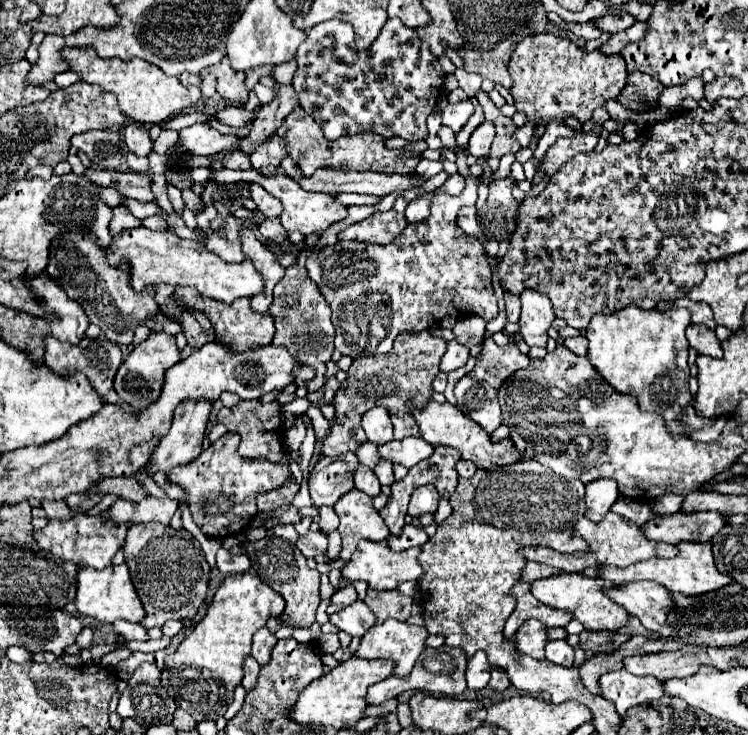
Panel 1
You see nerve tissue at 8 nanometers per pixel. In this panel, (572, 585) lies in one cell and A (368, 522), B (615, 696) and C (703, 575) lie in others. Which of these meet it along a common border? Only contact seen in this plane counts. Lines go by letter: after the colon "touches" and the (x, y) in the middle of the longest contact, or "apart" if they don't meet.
A: apart
B: apart
C: touches (607, 580)

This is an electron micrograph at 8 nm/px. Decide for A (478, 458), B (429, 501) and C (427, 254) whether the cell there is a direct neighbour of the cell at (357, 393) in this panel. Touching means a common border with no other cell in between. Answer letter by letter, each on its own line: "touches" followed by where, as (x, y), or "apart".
A: touches (414, 420)
B: apart
C: touches (392, 344)

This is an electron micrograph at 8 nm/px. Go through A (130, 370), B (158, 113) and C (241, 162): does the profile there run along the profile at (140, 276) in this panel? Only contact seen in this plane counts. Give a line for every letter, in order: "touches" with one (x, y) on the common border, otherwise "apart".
A: apart
B: apart
C: apart

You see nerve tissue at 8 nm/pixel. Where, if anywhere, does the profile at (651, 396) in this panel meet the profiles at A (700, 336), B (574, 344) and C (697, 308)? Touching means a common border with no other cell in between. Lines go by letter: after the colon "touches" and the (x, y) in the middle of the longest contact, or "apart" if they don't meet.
A: touches (686, 336)
B: touches (587, 345)
C: touches (677, 307)

